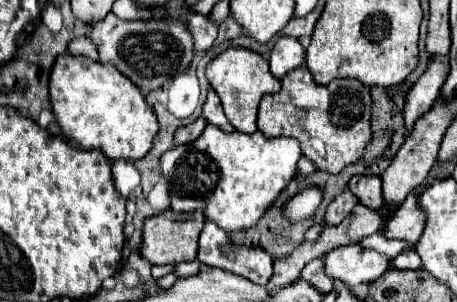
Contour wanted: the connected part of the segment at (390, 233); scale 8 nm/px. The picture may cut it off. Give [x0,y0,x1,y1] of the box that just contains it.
[381,194,423,246]

